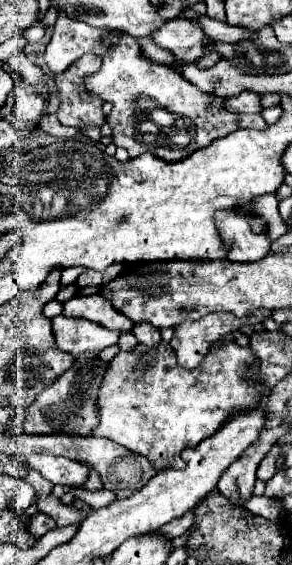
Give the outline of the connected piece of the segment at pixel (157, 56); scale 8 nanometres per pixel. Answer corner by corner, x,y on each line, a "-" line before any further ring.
147,37
141,41
143,41
143,53
147,53
147,57
151,57
151,61
171,65
171,57
167,57
167,53
163,53
163,49
155,49
155,45
151,45
151,41
147,41

